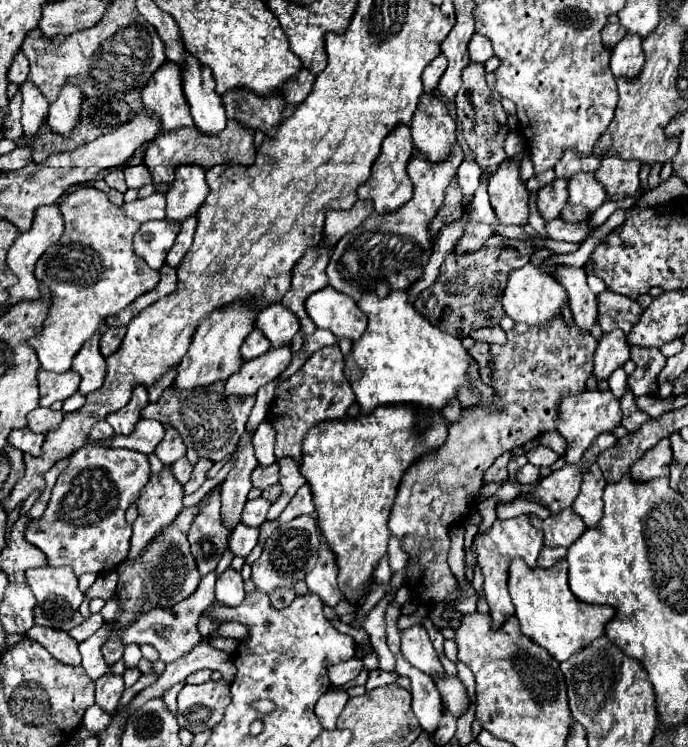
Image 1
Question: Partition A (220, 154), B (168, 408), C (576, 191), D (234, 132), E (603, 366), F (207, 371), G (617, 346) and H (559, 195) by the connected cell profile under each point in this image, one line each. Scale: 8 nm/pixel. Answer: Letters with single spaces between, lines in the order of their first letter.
A D
B
C
E G
F
H

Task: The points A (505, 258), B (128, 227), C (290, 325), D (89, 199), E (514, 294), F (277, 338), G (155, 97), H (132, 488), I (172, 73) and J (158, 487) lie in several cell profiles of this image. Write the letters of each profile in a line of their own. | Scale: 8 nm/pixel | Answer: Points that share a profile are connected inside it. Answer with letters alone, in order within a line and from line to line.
A
B D
C F
E
G I
H
J

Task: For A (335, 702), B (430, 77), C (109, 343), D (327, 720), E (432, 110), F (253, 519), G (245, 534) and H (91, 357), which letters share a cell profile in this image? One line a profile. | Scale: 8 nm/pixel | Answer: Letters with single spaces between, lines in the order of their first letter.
A D
B
C
E
F
G
H

